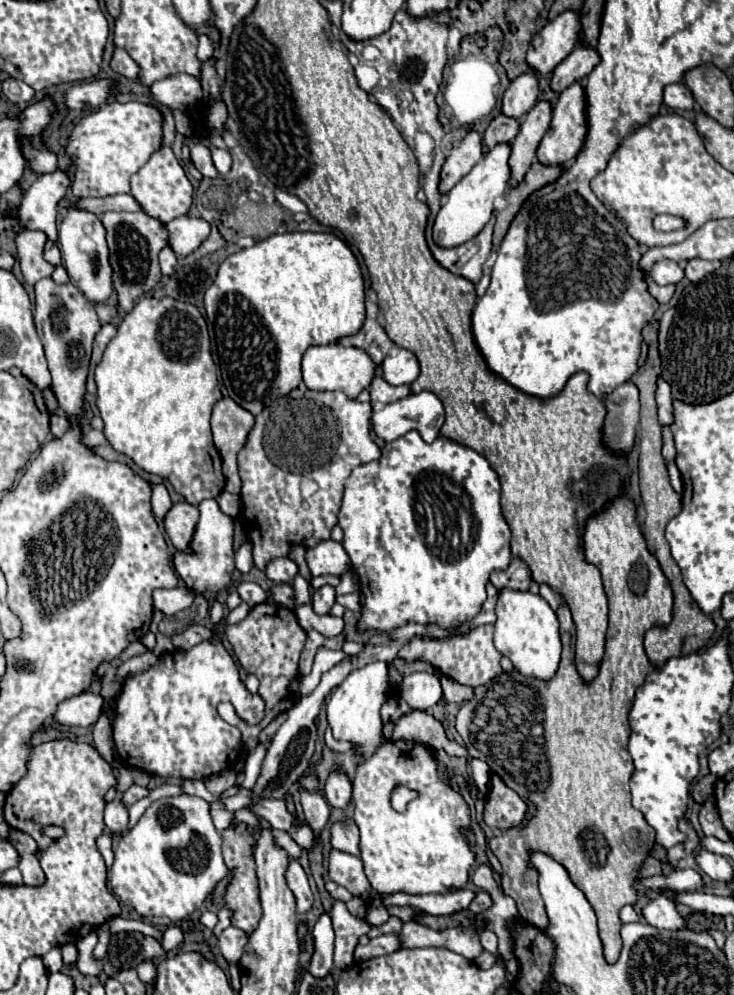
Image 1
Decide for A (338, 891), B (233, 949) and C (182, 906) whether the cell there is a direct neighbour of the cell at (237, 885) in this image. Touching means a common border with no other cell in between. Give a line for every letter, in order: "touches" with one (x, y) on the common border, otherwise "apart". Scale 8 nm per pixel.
A: apart
B: touches (240, 930)
C: touches (213, 824)

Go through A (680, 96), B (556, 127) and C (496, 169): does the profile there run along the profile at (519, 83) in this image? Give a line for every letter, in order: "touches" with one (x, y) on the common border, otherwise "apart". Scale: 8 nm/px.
A: apart
B: apart
C: apart

